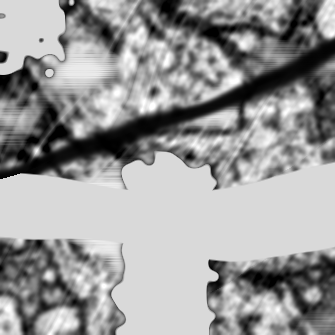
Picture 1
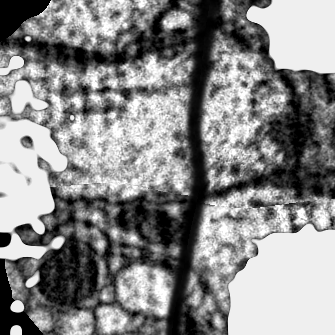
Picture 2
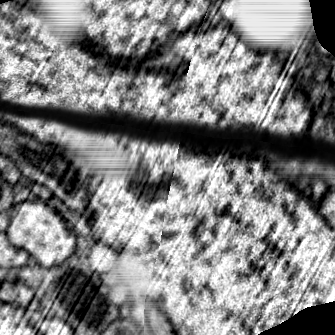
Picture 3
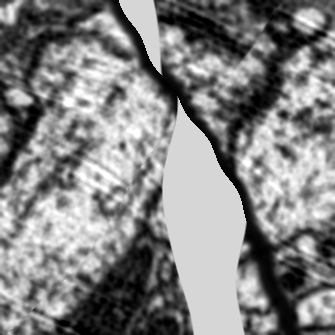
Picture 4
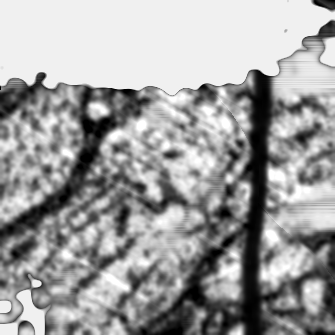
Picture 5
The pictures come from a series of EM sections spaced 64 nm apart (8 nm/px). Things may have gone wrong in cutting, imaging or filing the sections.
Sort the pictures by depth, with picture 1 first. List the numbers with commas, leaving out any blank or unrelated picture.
1, 5, 4, 3, 2

